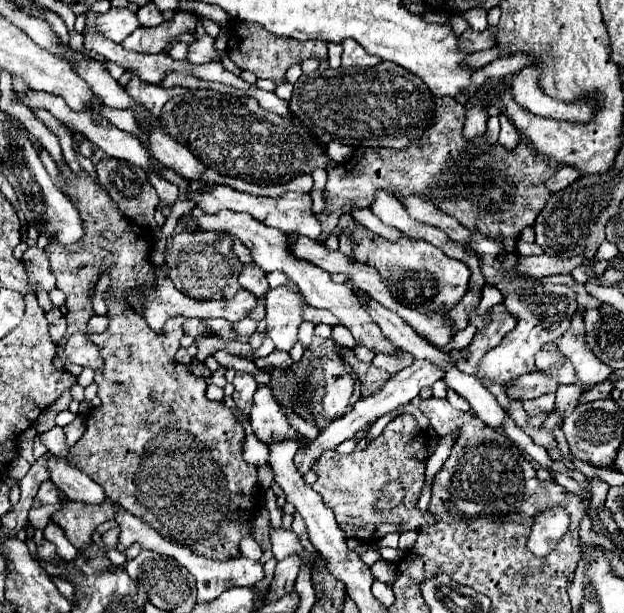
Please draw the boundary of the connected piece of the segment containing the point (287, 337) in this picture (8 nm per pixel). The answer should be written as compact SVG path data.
M288 287L270 289L266 293L266 321L268 335L276 349L288 353L298 341L298 327L302 323L302 297Z

